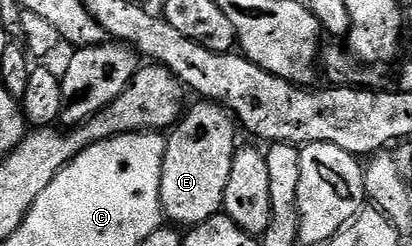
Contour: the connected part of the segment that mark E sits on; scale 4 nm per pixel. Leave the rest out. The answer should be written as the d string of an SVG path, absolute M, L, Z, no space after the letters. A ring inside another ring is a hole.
M202 99L197 103L199 105L194 105L191 109L189 106L185 110L184 116L169 130L166 137L166 154L160 179L160 199L165 220L178 227L183 227L182 225L193 227L223 212L224 187L228 187L228 174L232 171L232 159L236 148L234 142L236 122L230 110L216 101Z

